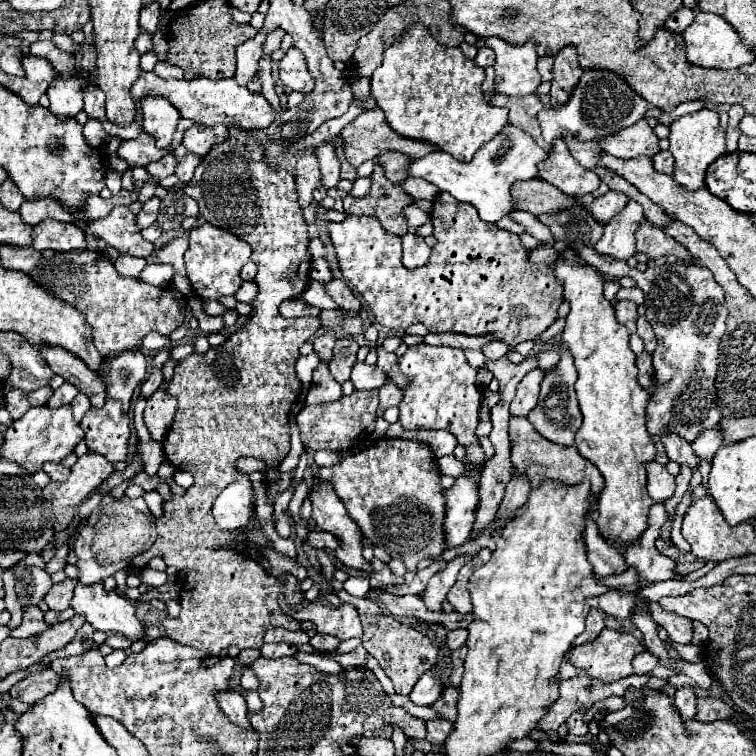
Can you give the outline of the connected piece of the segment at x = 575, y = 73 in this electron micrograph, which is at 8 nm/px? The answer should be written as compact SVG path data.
M573 47L561 49L557 53L553 63L553 81L551 81L551 105L559 107L569 101L569 93L573 93L573 87L579 83L583 69L577 63L577 51Z

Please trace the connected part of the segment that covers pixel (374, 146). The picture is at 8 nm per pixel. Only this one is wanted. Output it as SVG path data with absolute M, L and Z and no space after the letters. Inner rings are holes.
M375 109L375 111L363 111L355 121L351 121L343 131L341 131L341 143L343 143L343 151L345 151L345 159L353 165L353 167L359 167L361 163L369 161L369 159L375 159L379 153L383 151L399 151L399 153L405 153L409 157L425 157L427 153L435 151L433 145L425 143L425 141L409 141L401 135L397 135L387 123L385 123L385 115L381 113L381 109Z

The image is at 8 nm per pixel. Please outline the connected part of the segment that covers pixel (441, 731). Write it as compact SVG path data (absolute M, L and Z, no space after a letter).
M435 719L435 721L427 721L427 741L433 745L443 745L445 737L451 733L453 723L445 721L445 719Z

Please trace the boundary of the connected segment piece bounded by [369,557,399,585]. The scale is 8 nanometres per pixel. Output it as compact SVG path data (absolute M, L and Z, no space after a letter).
M373 557L371 559L371 565L373 565L373 577L371 579L371 585L379 585L379 583L397 583L397 575L389 569L387 563L383 563L381 559Z

